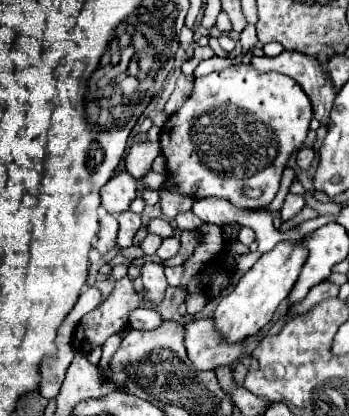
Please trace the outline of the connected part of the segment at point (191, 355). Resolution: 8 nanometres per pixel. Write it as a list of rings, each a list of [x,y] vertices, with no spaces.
[[[212,319],[188,321],[184,325],[184,331],[186,331],[184,345],[188,359],[200,371],[212,371],[220,365],[230,365],[234,359],[238,359],[238,355],[248,343],[244,341],[238,345],[226,345],[224,341],[220,341],[218,333],[214,331]]]

